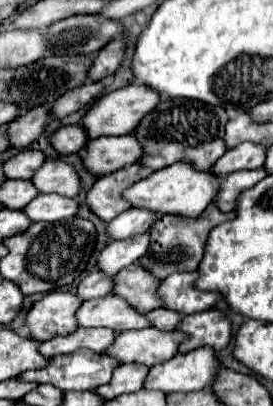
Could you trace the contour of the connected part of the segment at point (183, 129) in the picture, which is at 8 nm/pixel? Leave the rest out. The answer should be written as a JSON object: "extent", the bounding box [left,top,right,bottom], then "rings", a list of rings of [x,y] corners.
{"extent":[133,99,227,171],"rings":[[[163,99],[133,131],[143,147],[139,163],[143,169],[159,171],[177,161],[189,161],[197,171],[207,171],[227,151],[223,143],[225,123],[227,113],[223,107],[213,107],[195,99]]]}

